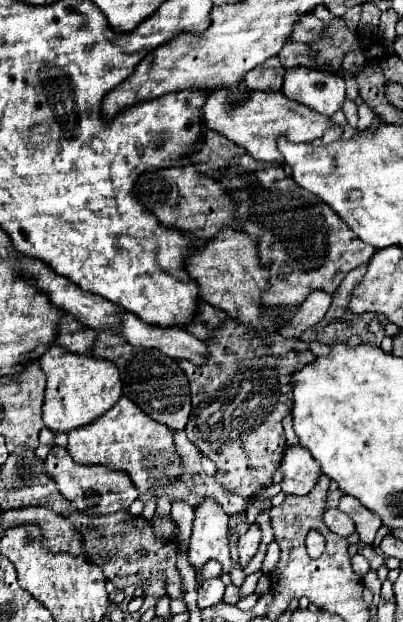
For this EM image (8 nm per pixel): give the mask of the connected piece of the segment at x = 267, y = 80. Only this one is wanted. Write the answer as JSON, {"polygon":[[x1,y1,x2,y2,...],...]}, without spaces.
{"polygon":[[268,58,264,64,256,66,246,74,246,84,250,90,280,90,284,82,286,68,280,64,280,58]]}

